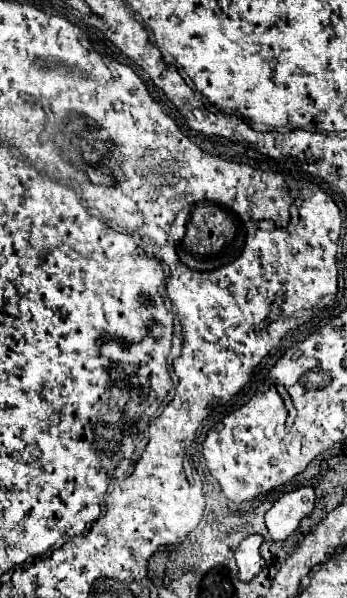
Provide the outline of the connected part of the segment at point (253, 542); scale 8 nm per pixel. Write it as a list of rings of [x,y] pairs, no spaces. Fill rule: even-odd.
[[[253,534],[247,536],[235,550],[235,560],[239,566],[239,580],[249,582],[257,572],[261,572],[263,568],[263,558],[261,558],[261,542],[263,536],[261,534]]]

